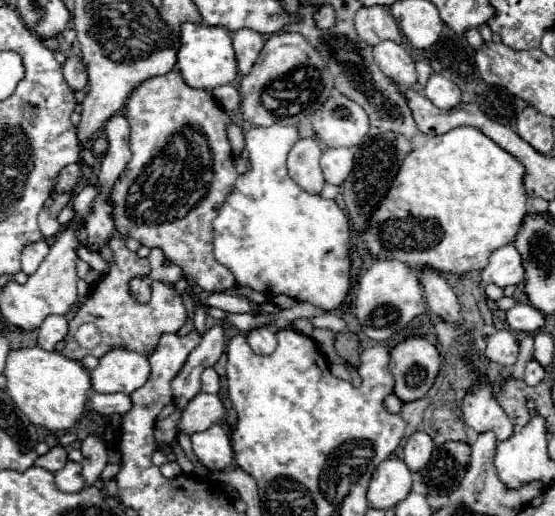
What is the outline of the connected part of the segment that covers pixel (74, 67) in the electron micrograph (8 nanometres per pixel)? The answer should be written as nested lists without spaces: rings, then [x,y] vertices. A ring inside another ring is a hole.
[[[70,55],[70,57],[64,61],[64,79],[68,81],[68,85],[70,85],[74,91],[86,87],[88,73],[86,73],[86,67],[84,67],[84,63],[82,63],[82,57]]]

